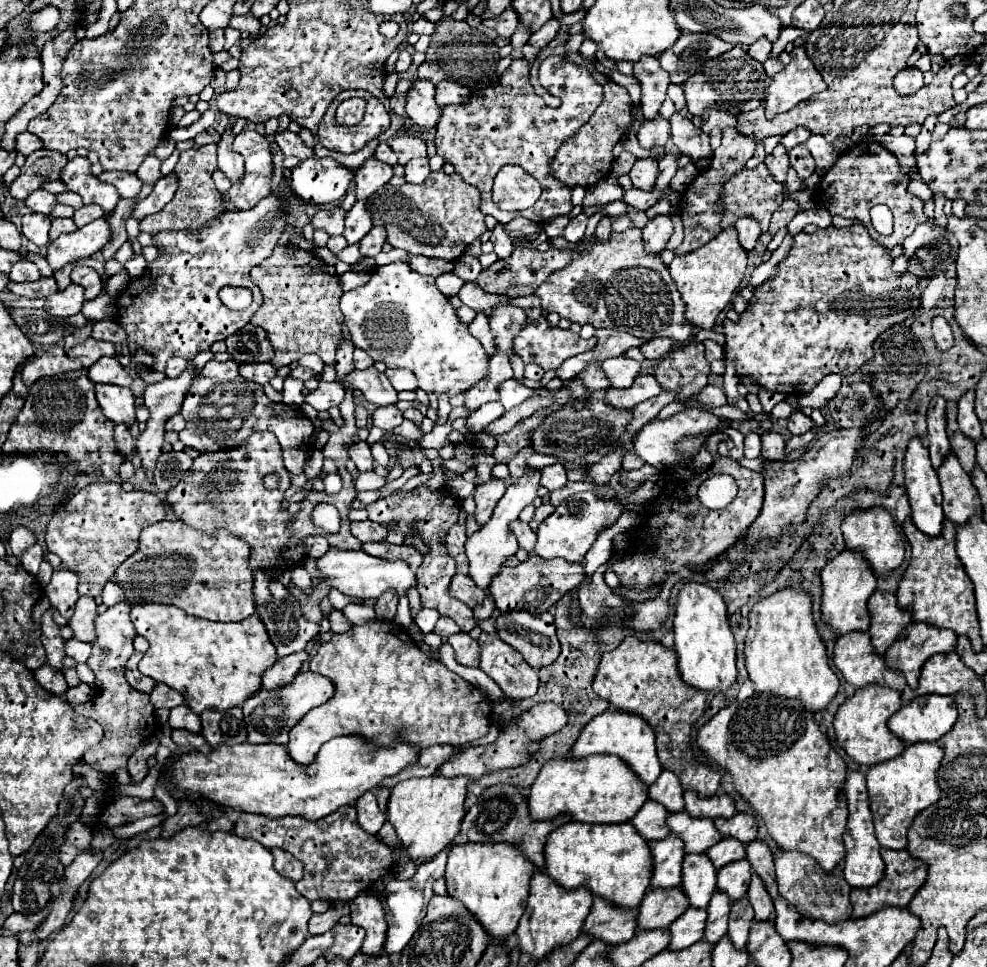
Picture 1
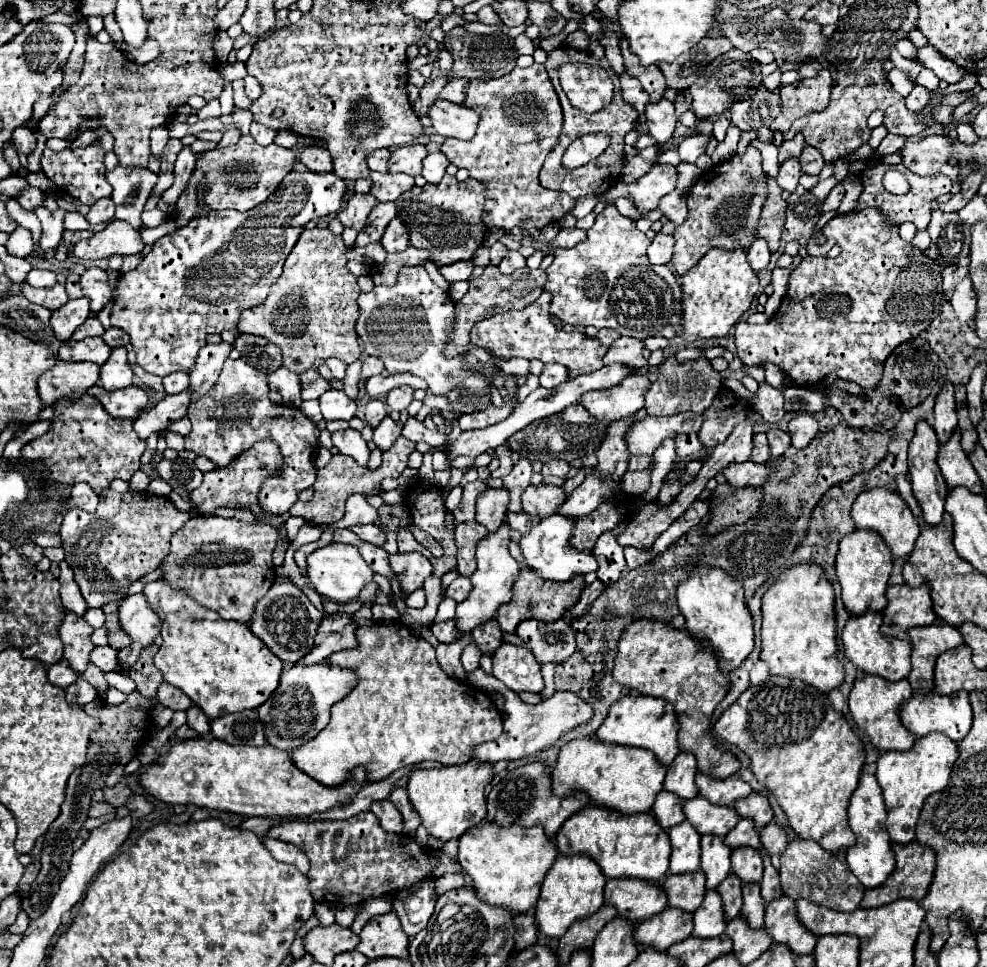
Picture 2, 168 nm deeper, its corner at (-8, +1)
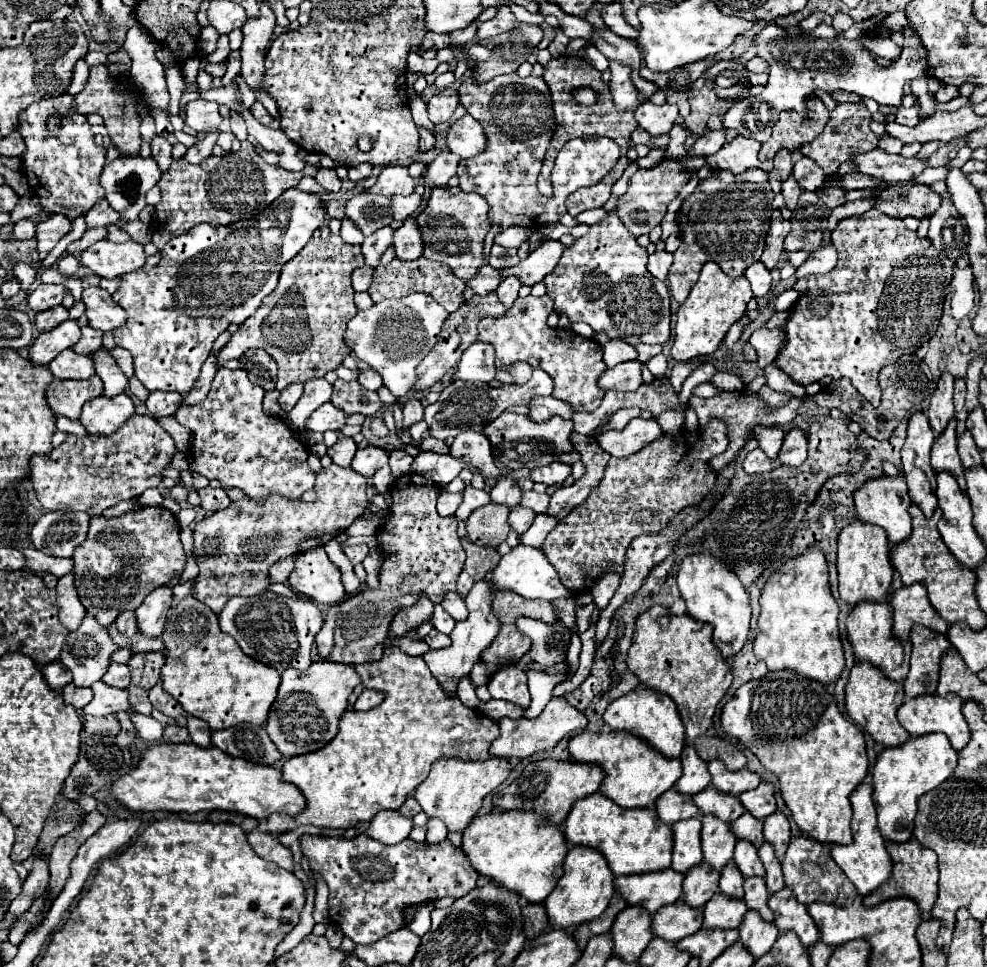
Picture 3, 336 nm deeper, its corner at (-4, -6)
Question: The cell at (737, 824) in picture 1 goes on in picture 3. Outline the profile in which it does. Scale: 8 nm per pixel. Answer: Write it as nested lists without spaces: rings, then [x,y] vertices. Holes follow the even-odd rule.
[[[761,783],[757,789],[741,793],[739,801],[745,807],[745,811],[749,811],[753,817],[757,817],[761,821],[775,813],[775,797],[773,797],[771,783]]]

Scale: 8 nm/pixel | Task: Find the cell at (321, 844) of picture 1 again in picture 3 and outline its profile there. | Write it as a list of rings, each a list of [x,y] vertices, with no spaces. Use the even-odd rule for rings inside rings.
[[[359,833],[353,839],[303,835],[299,843],[309,867],[329,887],[331,921],[359,945],[375,943],[387,933],[401,929],[405,907],[439,897],[459,899],[467,895],[479,879],[461,847],[453,847],[447,839],[439,845],[415,843],[411,839],[397,845],[383,845],[367,833]]]

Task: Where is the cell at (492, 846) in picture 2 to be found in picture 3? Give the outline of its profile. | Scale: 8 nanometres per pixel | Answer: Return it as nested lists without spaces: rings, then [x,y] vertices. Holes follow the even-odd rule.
[[[507,811],[507,813],[489,813],[483,817],[475,817],[473,823],[463,831],[461,849],[463,849],[465,857],[469,859],[471,867],[481,877],[489,877],[495,885],[517,893],[527,903],[541,903],[541,901],[545,901],[549,891],[553,891],[557,879],[563,873],[563,859],[565,859],[565,853],[569,847],[563,837],[563,831],[555,825],[547,825],[543,819],[537,821],[535,813]]]

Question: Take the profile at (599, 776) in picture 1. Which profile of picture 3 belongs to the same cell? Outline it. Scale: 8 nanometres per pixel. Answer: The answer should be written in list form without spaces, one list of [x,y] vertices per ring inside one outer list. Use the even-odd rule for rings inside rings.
[[[583,731],[569,739],[569,755],[575,763],[589,763],[601,767],[605,779],[599,791],[623,809],[651,809],[659,795],[663,795],[681,777],[679,759],[665,759],[647,743],[629,733],[589,733]]]

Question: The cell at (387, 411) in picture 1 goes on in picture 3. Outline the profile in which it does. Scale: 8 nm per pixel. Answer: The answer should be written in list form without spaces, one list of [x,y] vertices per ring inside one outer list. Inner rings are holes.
[[[367,445],[365,449],[357,449],[351,467],[363,477],[371,477],[379,467],[387,465],[387,461],[389,461],[389,451],[385,447]]]

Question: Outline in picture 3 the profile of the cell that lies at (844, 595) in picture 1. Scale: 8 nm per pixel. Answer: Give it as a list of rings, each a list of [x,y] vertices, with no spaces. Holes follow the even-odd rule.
[[[855,521],[839,533],[837,543],[839,543],[837,571],[839,571],[841,599],[849,605],[857,605],[859,601],[875,601],[875,603],[885,601],[893,577],[893,565],[889,559],[889,543],[885,531],[877,525]]]

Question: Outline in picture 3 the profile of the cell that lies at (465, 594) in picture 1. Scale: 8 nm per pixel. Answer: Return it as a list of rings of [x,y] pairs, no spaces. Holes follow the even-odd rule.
[[[449,591],[449,593],[445,593],[445,599],[443,599],[443,609],[455,619],[455,621],[463,621],[463,619],[467,619],[467,609],[465,609],[465,601],[463,601],[463,597],[459,597],[457,593],[453,593],[453,591]]]

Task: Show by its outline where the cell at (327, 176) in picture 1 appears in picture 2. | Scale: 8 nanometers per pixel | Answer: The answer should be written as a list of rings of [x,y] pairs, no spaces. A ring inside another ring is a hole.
[[[289,172],[281,186],[259,206],[249,212],[223,210],[209,212],[195,218],[185,230],[175,230],[159,238],[153,250],[143,258],[139,268],[121,274],[115,300],[111,306],[111,326],[129,334],[131,346],[137,354],[137,364],[157,376],[173,372],[191,372],[197,352],[207,344],[207,334],[231,330],[235,332],[237,318],[245,308],[253,308],[265,302],[269,288],[281,276],[281,268],[299,240],[309,220],[335,216],[343,206],[345,182],[337,174],[313,174],[313,172]]]

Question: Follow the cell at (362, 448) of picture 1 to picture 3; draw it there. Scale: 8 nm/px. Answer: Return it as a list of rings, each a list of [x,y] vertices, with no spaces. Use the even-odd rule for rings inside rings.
[[[339,437],[339,441],[327,449],[327,455],[337,463],[339,467],[351,467],[351,461],[355,457],[357,443],[351,437]]]

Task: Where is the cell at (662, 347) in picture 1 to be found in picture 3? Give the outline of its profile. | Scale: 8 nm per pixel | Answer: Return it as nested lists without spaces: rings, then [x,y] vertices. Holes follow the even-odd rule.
[[[637,345],[635,349],[637,349],[637,353],[639,353],[639,361],[641,361],[641,363],[647,363],[653,355],[661,353],[661,345]]]

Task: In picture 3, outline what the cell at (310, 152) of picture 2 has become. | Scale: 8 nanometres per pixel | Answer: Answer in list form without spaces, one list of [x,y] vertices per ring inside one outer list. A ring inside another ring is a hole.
[[[319,167],[315,181],[319,185],[323,185],[327,191],[339,191],[341,189],[341,179],[337,177],[335,169],[327,169],[327,167]]]

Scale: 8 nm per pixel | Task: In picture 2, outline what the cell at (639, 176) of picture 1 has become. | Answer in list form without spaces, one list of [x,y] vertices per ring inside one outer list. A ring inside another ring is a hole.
[[[655,164],[649,174],[641,176],[633,184],[619,182],[601,196],[607,204],[613,204],[617,198],[629,198],[643,216],[651,210],[657,210],[659,200],[669,192],[673,192],[675,184],[677,184],[677,168],[671,164]]]

